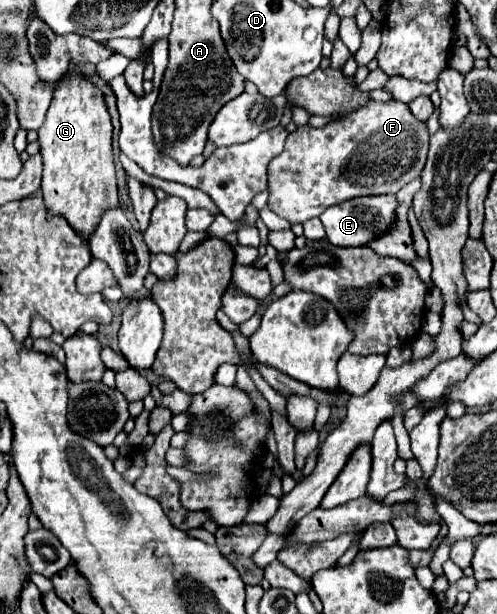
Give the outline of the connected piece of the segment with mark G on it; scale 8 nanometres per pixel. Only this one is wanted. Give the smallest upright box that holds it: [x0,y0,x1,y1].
[39,70,119,242]

